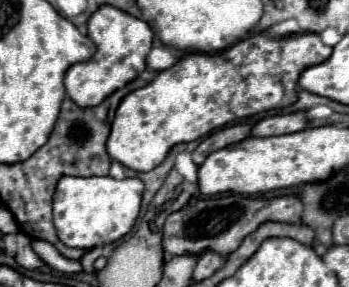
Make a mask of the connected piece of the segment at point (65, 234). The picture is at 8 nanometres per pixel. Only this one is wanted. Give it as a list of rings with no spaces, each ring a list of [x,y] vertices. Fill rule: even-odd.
[[[62,177],[54,191],[54,225],[58,239],[68,247],[92,249],[124,237],[136,223],[144,183],[138,177]]]

